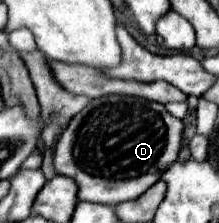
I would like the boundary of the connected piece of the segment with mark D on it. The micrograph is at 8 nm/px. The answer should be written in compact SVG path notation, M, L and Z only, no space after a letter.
M101 96L91 100L85 110L75 114L61 134L57 142L57 150L53 156L53 168L61 176L69 176L77 182L77 198L85 202L97 202L97 204L119 204L131 198L141 196L149 186L153 186L165 168L177 160L179 148L181 148L181 132L183 122L179 118L173 118L163 104L133 98L133 96Z

